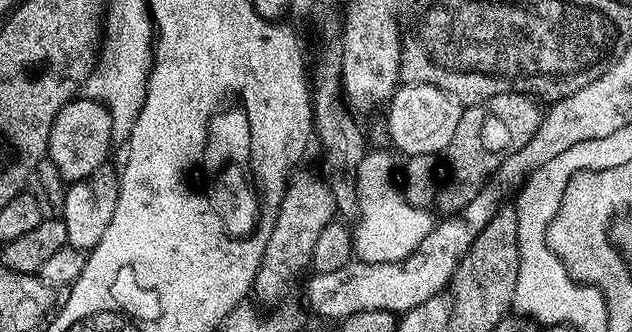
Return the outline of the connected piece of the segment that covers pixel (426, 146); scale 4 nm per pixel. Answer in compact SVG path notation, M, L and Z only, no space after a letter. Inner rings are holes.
M406 83L397 87L392 94L391 103L387 104L388 135L392 143L401 151L401 156L434 155L447 152L450 137L458 129L458 117L462 104L442 89L425 83Z

